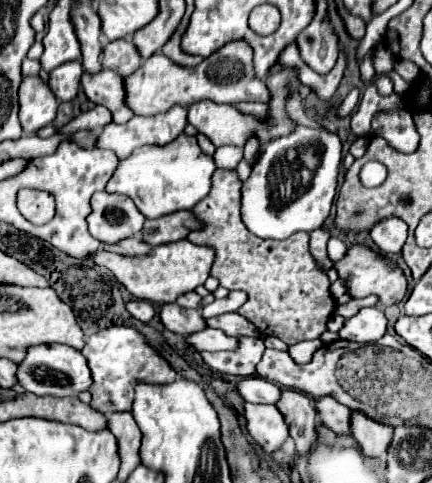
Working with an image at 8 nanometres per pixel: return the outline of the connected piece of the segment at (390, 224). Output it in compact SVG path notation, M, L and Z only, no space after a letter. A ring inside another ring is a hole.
M394 216L384 218L374 224L374 228L370 230L370 236L382 252L400 254L404 242L406 242L406 236L408 236L408 224Z

